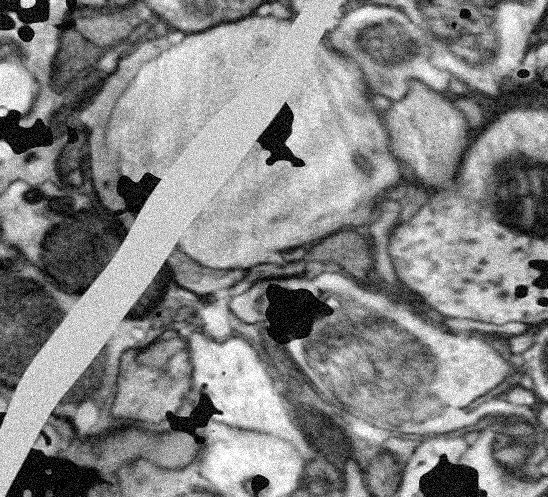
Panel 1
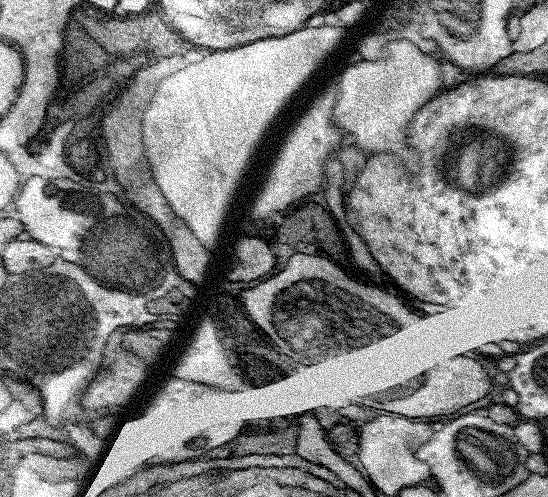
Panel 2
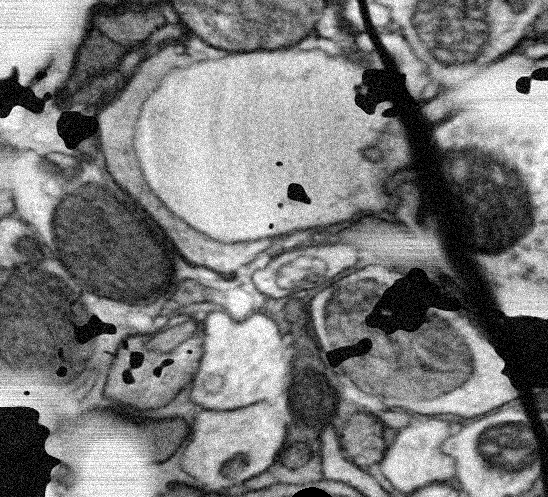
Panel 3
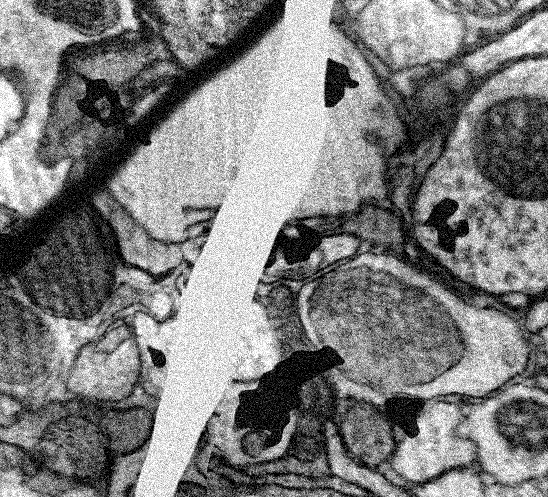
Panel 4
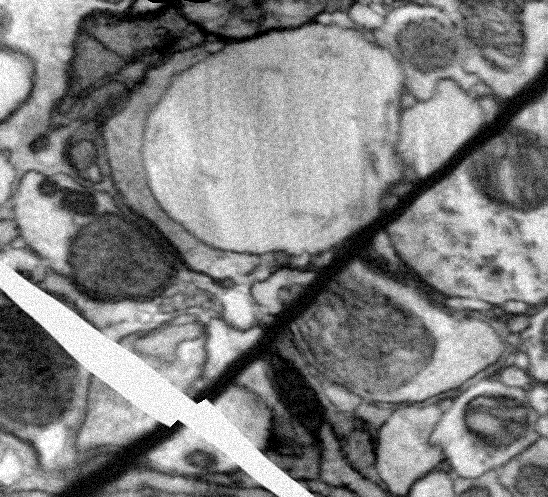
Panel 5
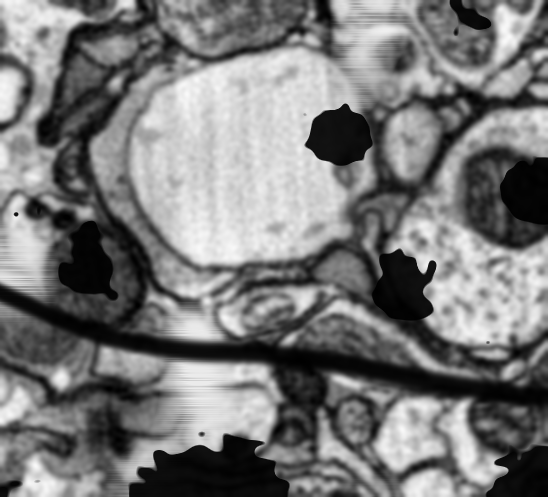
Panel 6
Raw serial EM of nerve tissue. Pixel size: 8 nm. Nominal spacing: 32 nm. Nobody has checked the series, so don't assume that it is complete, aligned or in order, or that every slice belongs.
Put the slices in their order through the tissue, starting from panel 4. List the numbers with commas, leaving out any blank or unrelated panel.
4, 3, 6, 1, 5, 2

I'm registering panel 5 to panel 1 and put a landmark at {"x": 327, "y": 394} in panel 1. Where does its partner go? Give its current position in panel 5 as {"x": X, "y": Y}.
{"x": 305, "y": 351}

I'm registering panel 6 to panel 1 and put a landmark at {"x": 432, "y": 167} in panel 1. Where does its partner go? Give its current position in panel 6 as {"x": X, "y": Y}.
{"x": 410, "y": 171}

